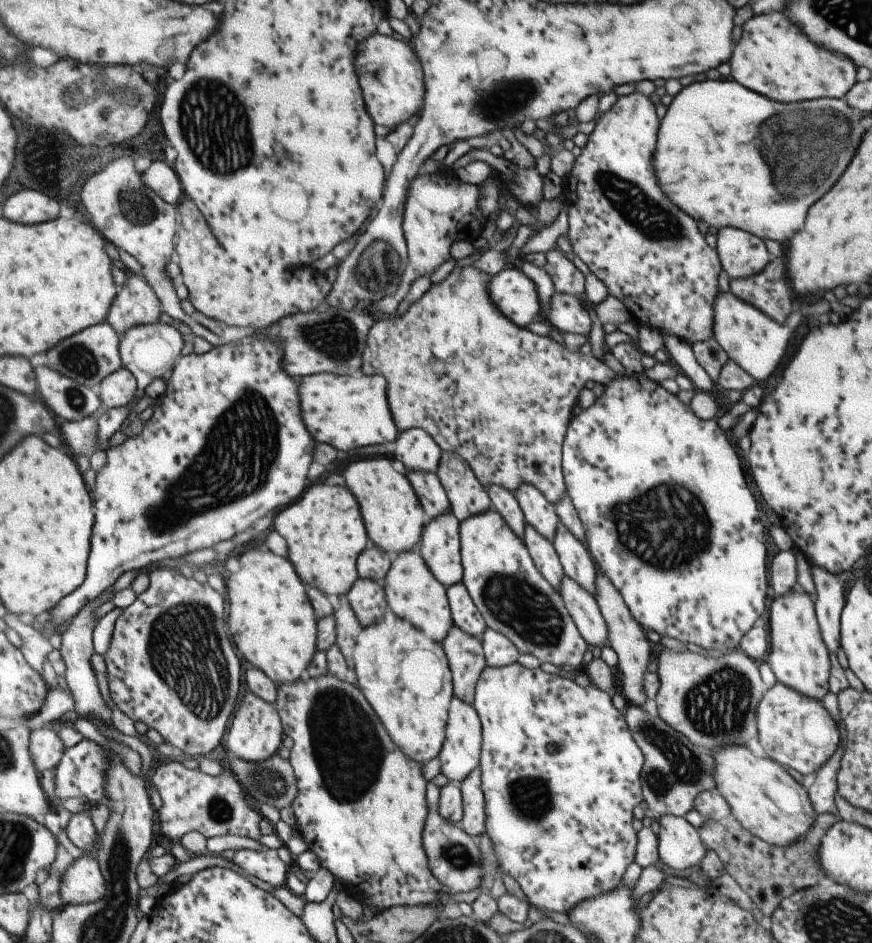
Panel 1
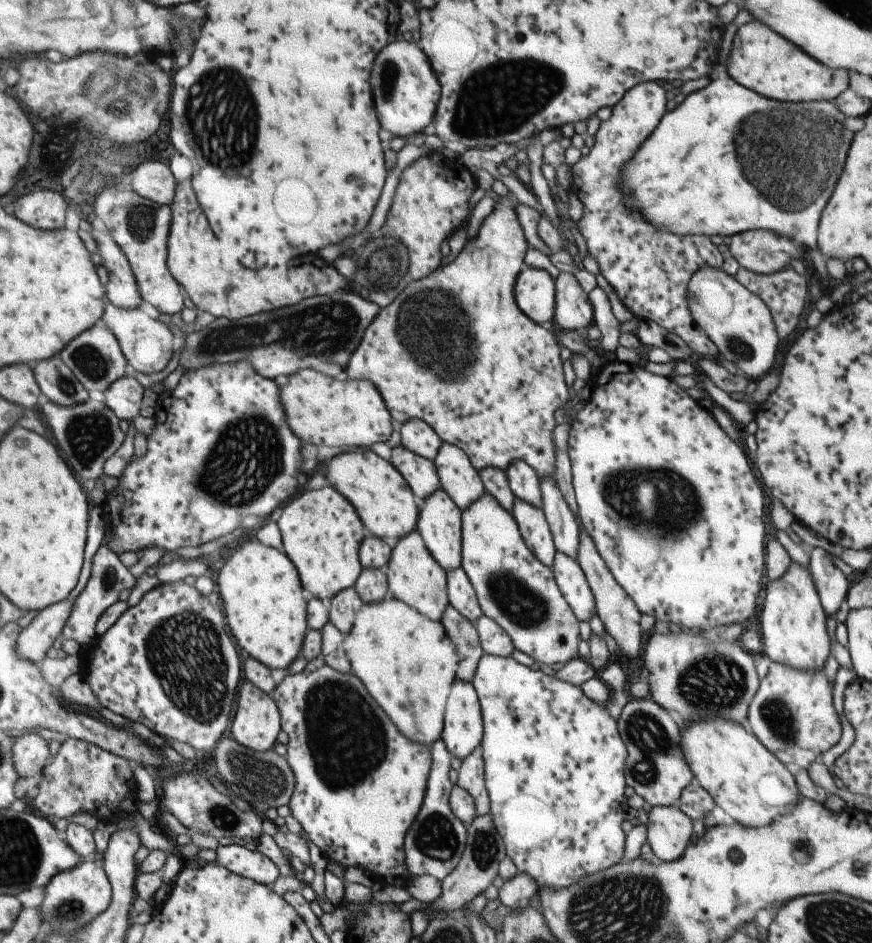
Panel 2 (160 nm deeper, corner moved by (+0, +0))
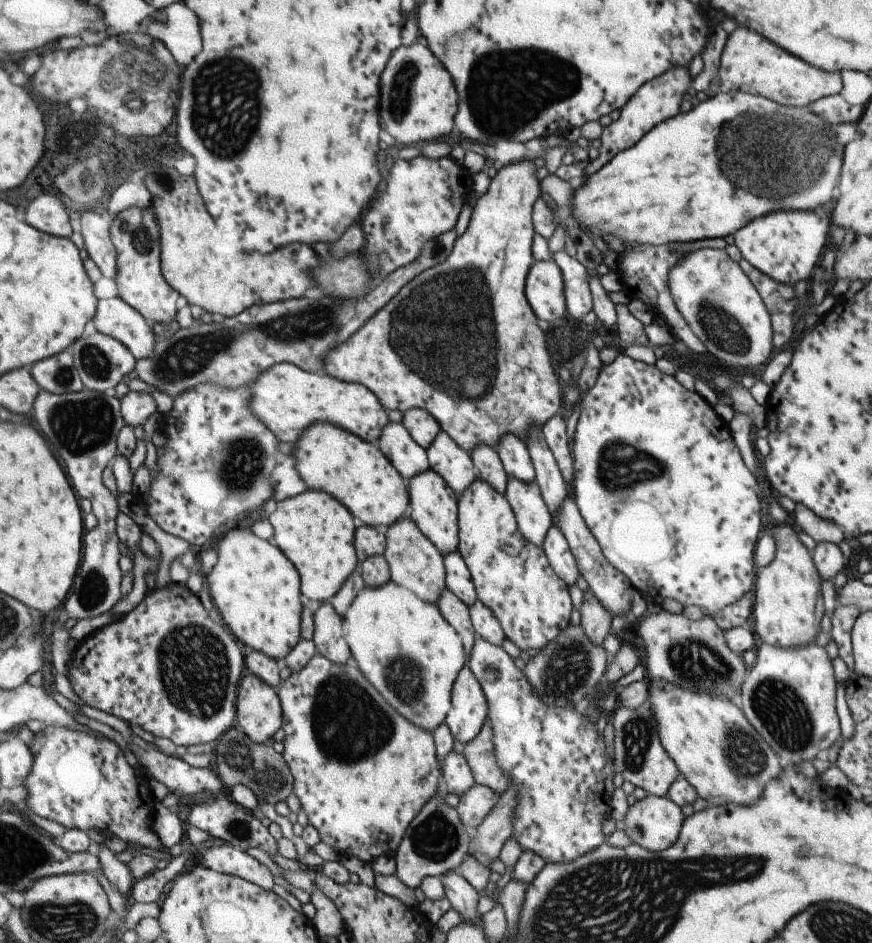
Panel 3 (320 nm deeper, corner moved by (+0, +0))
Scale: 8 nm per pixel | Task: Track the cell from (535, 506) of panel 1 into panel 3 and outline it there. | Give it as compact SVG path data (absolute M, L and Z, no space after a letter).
M503 433L497 439L495 452L507 475L524 483L534 480L534 470L527 447L517 435Z

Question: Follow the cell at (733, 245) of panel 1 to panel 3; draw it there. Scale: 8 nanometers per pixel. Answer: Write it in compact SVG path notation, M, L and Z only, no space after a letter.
M823 206L817 210L781 210L773 211L750 220L737 232L734 232L734 245L753 268L762 272L775 282L793 286L795 282L807 282L823 244L829 242L827 236L829 218Z

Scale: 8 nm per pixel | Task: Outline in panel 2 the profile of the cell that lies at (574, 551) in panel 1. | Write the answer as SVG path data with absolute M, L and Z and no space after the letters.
M553 475L540 478L540 508L547 521L554 547L557 551L566 554L570 559L576 560L578 545L578 529L575 518L569 511Z

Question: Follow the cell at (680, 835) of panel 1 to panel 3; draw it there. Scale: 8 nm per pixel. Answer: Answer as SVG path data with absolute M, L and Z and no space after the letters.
M649 795L628 804L622 831L631 843L659 852L673 844L683 819L680 808L666 796Z

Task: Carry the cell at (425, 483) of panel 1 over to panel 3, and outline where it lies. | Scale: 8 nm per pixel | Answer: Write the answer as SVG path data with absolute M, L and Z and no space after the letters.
M388 422L379 438L379 446L405 478L428 468L426 452L407 432L401 422Z

